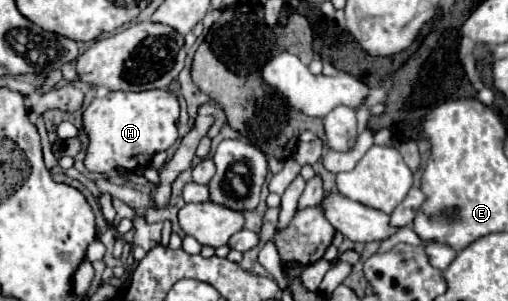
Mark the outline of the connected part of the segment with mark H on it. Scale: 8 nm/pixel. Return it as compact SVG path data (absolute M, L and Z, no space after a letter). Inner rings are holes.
M167 90L101 92L83 112L83 126L89 136L85 166L91 172L107 172L113 168L145 168L153 152L167 150L177 140L177 118L179 102Z

